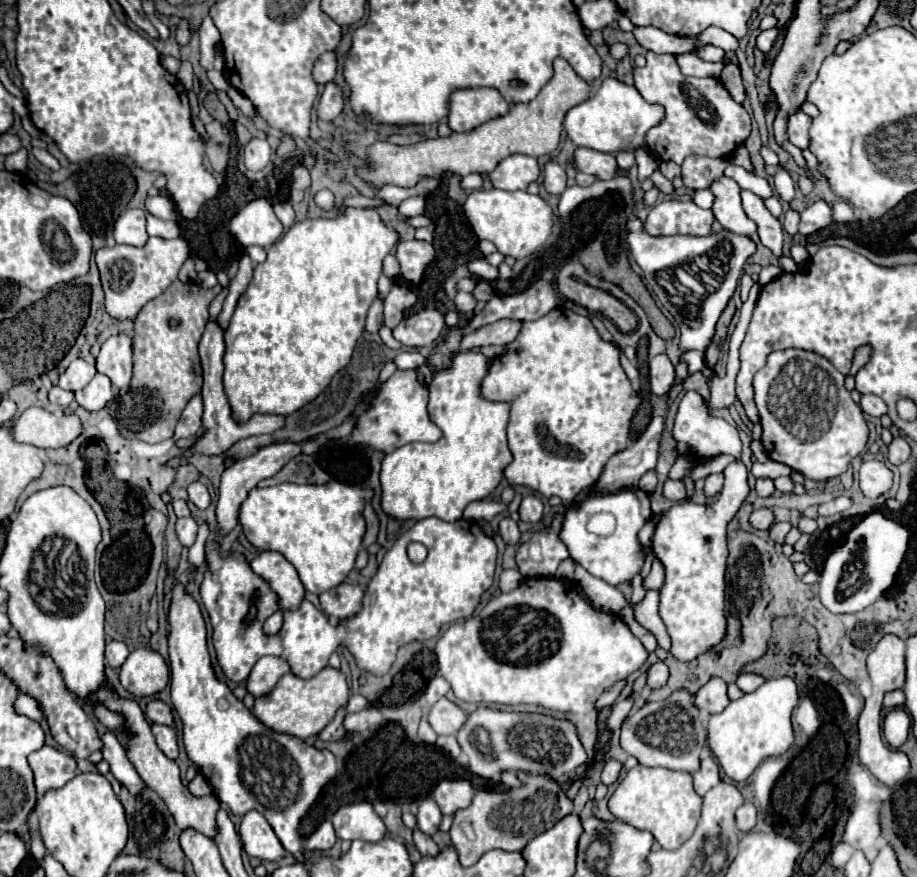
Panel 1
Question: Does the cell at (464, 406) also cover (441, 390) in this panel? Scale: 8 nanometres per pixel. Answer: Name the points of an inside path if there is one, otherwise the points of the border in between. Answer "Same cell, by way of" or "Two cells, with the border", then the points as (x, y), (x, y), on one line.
Same cell, by way of (459, 403)

